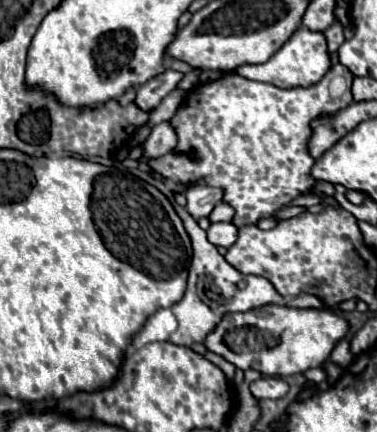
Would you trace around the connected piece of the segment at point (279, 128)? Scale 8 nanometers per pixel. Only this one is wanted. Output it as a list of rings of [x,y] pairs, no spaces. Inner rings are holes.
[[[335,63],[329,73],[317,85],[311,87],[279,89],[269,83],[249,81],[235,73],[225,73],[221,79],[199,83],[187,93],[177,113],[169,119],[177,135],[177,147],[167,155],[147,161],[147,165],[153,167],[153,171],[163,175],[165,179],[183,185],[185,189],[189,189],[191,185],[221,187],[223,201],[235,209],[233,225],[237,227],[257,223],[265,217],[273,217],[295,197],[305,195],[315,187],[317,181],[311,177],[311,167],[315,159],[309,155],[309,139],[313,135],[311,123],[319,117],[331,117],[353,103],[351,81],[353,73],[345,65]]]

